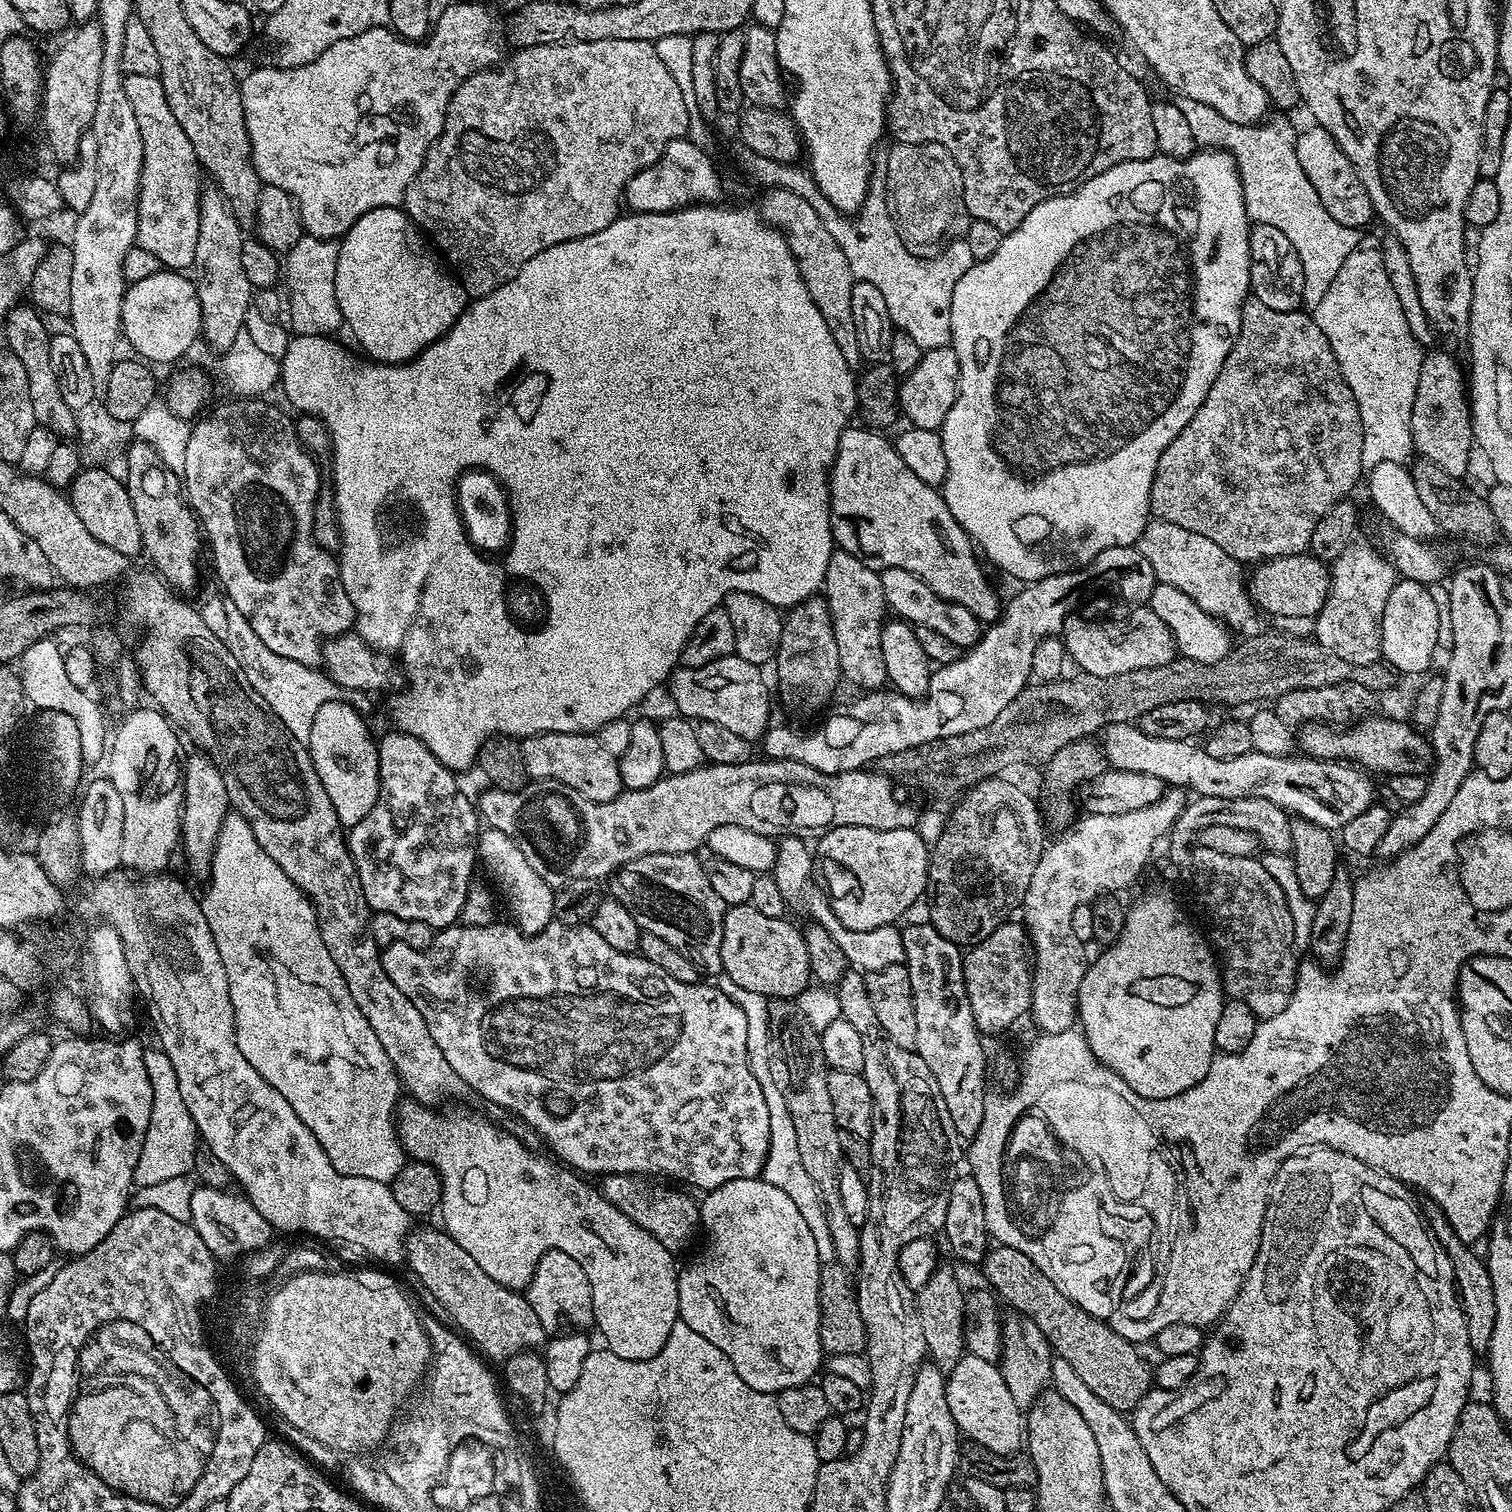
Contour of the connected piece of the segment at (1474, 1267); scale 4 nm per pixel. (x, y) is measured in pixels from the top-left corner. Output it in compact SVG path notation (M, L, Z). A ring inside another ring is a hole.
M1435 1206L1429 1207L1429 1212L1426 1212L1426 1223L1436 1241L1446 1250L1446 1254L1450 1258L1450 1266L1454 1270L1454 1278L1456 1279L1456 1291L1460 1297L1460 1305L1466 1317L1466 1334L1470 1337L1470 1346L1473 1353L1487 1353L1490 1346L1490 1340L1494 1338L1495 1318L1498 1314L1498 1306L1494 1304L1494 1286L1490 1282L1490 1274L1488 1273L1488 1265L1483 1259L1480 1260L1472 1253L1473 1249L1469 1245L1462 1242L1462 1238L1458 1238L1458 1234L1454 1234L1454 1230L1450 1226L1450 1222L1444 1216L1444 1211Z

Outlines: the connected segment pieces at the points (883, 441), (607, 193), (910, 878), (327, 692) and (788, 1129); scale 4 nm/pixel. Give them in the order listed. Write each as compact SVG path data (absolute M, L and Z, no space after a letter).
M850 426L838 442L836 457L828 478L828 507L832 514L832 539L839 551L854 554L871 568L883 570L897 568L910 570L934 594L944 600L958 602L966 606L982 622L995 622L1002 615L1002 600L996 597L984 568L980 565L981 557L974 547L974 541L964 527L950 514L943 495L935 487L922 482L917 474L899 457L895 443L887 440L887 435L867 426Z
M614 38L606 42L575 40L573 44L543 44L518 48L496 67L474 73L462 81L458 90L454 90L446 110L442 134L430 146L424 165L418 170L414 182L410 182L402 207L413 224L421 233L426 234L427 239L438 249L439 255L446 261L447 267L454 273L469 297L485 296L498 290L498 286L502 286L510 278L514 278L514 274L518 274L520 267L530 262L534 254L542 254L542 250L550 250L550 246L558 246L558 242L570 242L586 238L590 234L598 234L598 230L606 230L606 226L610 226L610 222L614 222L617 216L621 215L624 191L634 174L659 162L660 155L669 142L687 135L686 102L673 75L667 69L665 57L655 43Z
M838 826L831 828L828 832L823 833L819 837L820 840L814 844L814 856L818 861L818 876L821 876L823 887L826 889L828 901L832 904L833 912L844 927L850 930L874 930L875 927L886 927L888 925L895 925L899 916L903 912L908 912L916 904L916 899L925 895L928 887L928 858L930 855L929 841L924 841L922 837L916 833L915 827L899 828L898 830L870 830L870 826Z
M231 602L225 603L224 609L226 610L226 634L222 639L228 645L230 654L238 658L238 666L242 666L247 682L266 701L290 734L294 734L299 741L307 743L313 718L318 714L318 710L328 701L343 699L346 694L345 689L337 687L326 672L316 671L304 663L283 658L282 655L267 650L258 634L251 629L250 622L246 622L246 618L235 605Z
M766 1074L757 1075L757 1080L758 1086L762 1088L762 1098L766 1100L766 1110L770 1114L770 1146L762 1178L770 1182L770 1186L778 1186L778 1190L786 1190L786 1194L790 1194L790 1199L794 1201L794 1206L798 1206L802 1218L806 1218L806 1226L810 1226L810 1234L818 1246L821 1265L833 1263L836 1251L834 1242L830 1242L830 1226L826 1226L826 1214L814 1190L814 1182L810 1182L798 1158L798 1138L794 1135L794 1120L790 1118L790 1110L786 1110L786 1100L782 1098L782 1090L778 1090L778 1086L774 1086L774 1082Z

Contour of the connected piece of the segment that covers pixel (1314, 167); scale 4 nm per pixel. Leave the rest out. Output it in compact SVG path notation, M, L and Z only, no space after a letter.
M1319 126L1311 127L1305 132L1301 131L1296 138L1298 162L1302 162L1302 171L1306 178L1310 178L1310 186L1314 186L1318 198L1322 198L1322 206L1326 206L1326 214L1330 214L1338 226L1367 229L1367 224L1374 220L1374 213L1370 194L1366 194L1366 186L1362 186L1350 158L1342 154L1332 135Z

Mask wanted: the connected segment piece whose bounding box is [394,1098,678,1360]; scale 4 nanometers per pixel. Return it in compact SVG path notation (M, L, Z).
M408 1098L397 1107L394 1119L396 1121L396 1134L400 1137L400 1144L405 1153L411 1159L432 1164L440 1176L438 1216L444 1219L443 1231L449 1232L454 1238L454 1242L458 1242L458 1246L462 1246L462 1250L466 1250L466 1254L470 1254L470 1258L474 1258L474 1262L478 1262L478 1266L482 1266L482 1270L486 1270L486 1274L490 1274L490 1278L494 1278L494 1282L517 1290L527 1289L542 1254L546 1254L550 1250L562 1250L562 1254L570 1254L570 1258L574 1258L574 1262L578 1262L578 1266L582 1266L582 1270L586 1270L586 1278L592 1287L592 1301L596 1315L594 1324L597 1329L600 1327L600 1332L604 1335L605 1342L608 1343L605 1344L607 1351L618 1354L618 1358L626 1358L627 1360L649 1360L652 1356L656 1356L658 1350L662 1350L672 1325L678 1320L676 1310L678 1264L672 1261L675 1260L674 1254L670 1250L666 1250L666 1246L662 1246L662 1242L658 1242L658 1238L654 1238L654 1234L642 1230L642 1226L638 1226L626 1214L622 1214L622 1210L618 1210L618 1206L609 1202L597 1185L595 1188L594 1185L587 1184L584 1181L587 1179L581 1173L549 1158L547 1155L544 1157L539 1156L536 1152L531 1152L525 1141L504 1131L499 1123L491 1124L486 1117L480 1116L476 1112L456 1112L452 1116L448 1116L444 1112L436 1111L440 1110L427 1104L417 1104L415 1100Z

